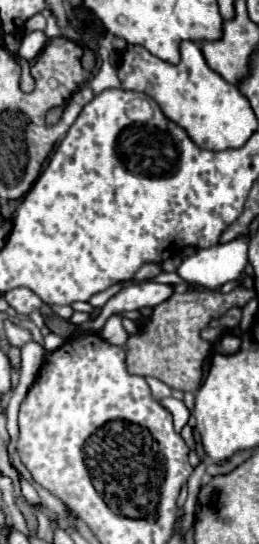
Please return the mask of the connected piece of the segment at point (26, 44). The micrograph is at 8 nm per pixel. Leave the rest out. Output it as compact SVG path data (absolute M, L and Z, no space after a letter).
M30 32L22 38L22 46L20 46L18 54L26 60L34 60L42 52L46 42L48 42L48 38L46 38L44 32Z

